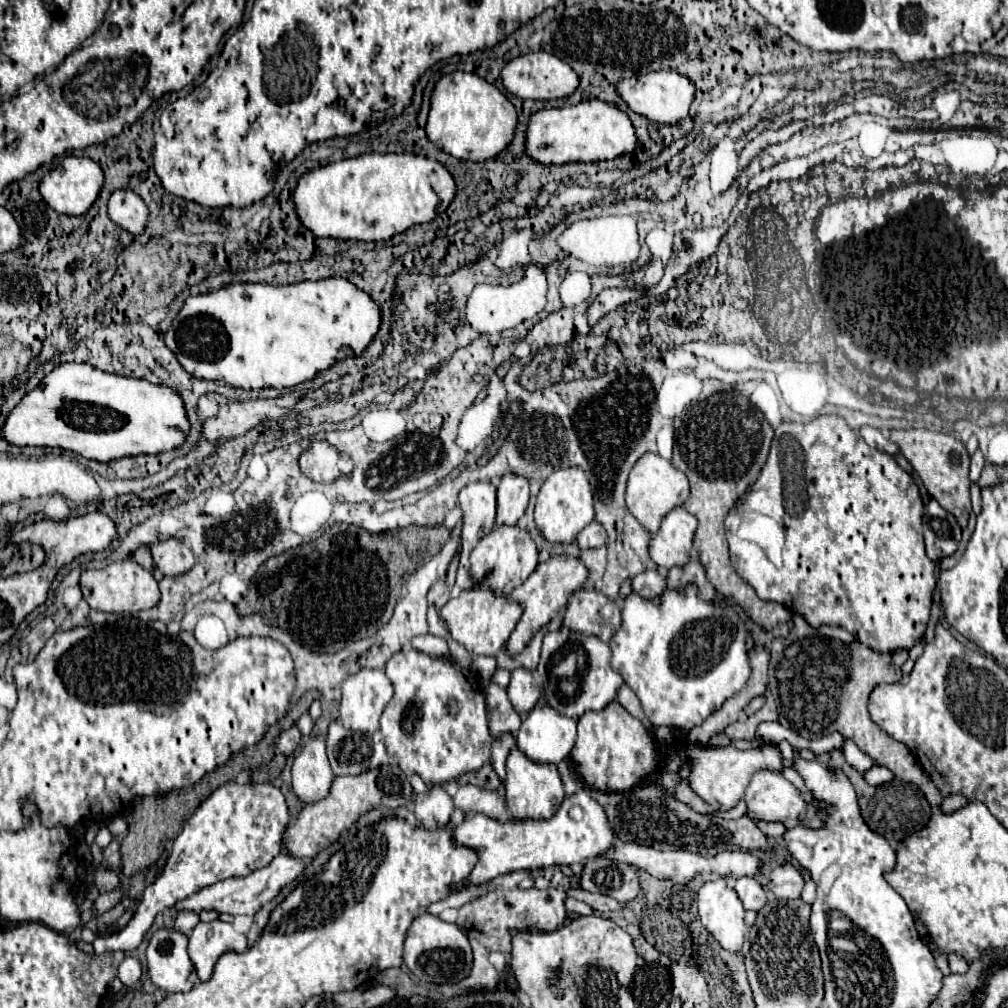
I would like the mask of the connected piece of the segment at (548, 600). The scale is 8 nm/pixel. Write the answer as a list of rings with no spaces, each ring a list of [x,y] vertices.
[[[562,554],[562,556],[552,556],[552,558],[546,560],[544,564],[538,564],[536,570],[528,576],[528,580],[526,580],[524,584],[516,586],[516,588],[506,596],[508,600],[522,604],[522,608],[524,608],[524,612],[522,612],[522,616],[520,616],[520,620],[518,620],[518,624],[516,624],[516,628],[514,628],[514,632],[510,634],[510,638],[508,638],[508,642],[506,642],[506,652],[508,652],[510,656],[520,654],[520,652],[526,648],[526,644],[530,642],[530,638],[532,638],[544,624],[548,624],[560,610],[566,608],[568,596],[570,596],[572,592],[576,592],[576,590],[582,588],[582,584],[586,582],[586,576],[588,576],[586,566],[584,566],[578,558],[574,558],[574,556],[564,556],[564,554]]]

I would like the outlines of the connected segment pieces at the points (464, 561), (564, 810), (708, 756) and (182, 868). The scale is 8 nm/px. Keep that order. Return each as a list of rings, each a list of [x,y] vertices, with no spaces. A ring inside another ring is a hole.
[[[474,482],[460,490],[460,510],[462,510],[462,554],[456,584],[464,590],[472,588],[468,554],[480,538],[484,538],[494,528],[496,518],[496,488],[490,482]]]
[[[580,788],[572,796],[566,796],[560,810],[550,820],[544,820],[544,836],[536,836],[536,820],[526,820],[518,824],[498,822],[498,820],[490,820],[484,814],[468,814],[462,824],[450,830],[450,834],[456,846],[464,846],[478,852],[478,862],[474,870],[464,882],[452,884],[452,892],[480,886],[500,874],[508,874],[514,870],[584,864],[584,860],[602,856],[606,850],[610,850],[614,840],[604,808],[588,794],[586,788]],[[572,808],[578,808],[578,812],[572,814]]]
[[[682,744],[680,752],[686,756],[684,766],[682,766],[682,778],[690,780],[692,790],[708,802],[716,810],[732,810],[742,798],[744,790],[752,778],[754,772],[758,770],[774,770],[780,772],[782,766],[782,754],[778,746],[774,744],[764,744],[758,750],[738,750],[732,746],[718,746],[718,748],[706,748],[706,746],[692,746],[692,744]]]
[[[228,782],[220,786],[216,792],[212,792],[192,814],[192,818],[184,824],[182,832],[174,840],[174,850],[164,866],[162,876],[158,878],[156,886],[152,892],[144,892],[142,902],[138,904],[134,916],[130,922],[124,926],[124,930],[118,930],[110,936],[98,936],[92,943],[95,954],[101,955],[112,951],[132,951],[140,946],[144,932],[152,926],[154,916],[168,908],[174,906],[180,898],[186,898],[188,894],[194,894],[196,890],[202,890],[204,886],[212,886],[214,882],[220,882],[224,878],[232,876],[246,876],[254,868],[264,868],[272,858],[276,858],[280,852],[284,852],[284,832],[288,826],[288,806],[284,800],[284,794],[274,788],[272,784],[238,784],[238,782]]]

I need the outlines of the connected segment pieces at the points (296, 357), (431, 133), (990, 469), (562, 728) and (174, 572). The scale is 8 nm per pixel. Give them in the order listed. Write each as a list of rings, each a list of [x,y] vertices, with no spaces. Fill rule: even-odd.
[[[346,278],[286,286],[246,282],[190,296],[164,340],[184,370],[196,378],[224,380],[244,390],[292,388],[338,360],[362,356],[380,322],[380,306]]]
[[[452,72],[440,78],[434,88],[426,122],[428,138],[452,154],[472,162],[484,162],[500,154],[512,140],[518,126],[518,112],[512,102],[490,82],[476,74]]]
[[[984,466],[982,476],[978,480],[978,486],[984,488],[984,486],[992,486],[996,482],[998,482],[998,468],[996,466]]]
[[[536,706],[516,736],[518,750],[538,764],[558,764],[568,758],[574,742],[576,720],[556,714],[550,706]]]
[[[168,538],[152,546],[152,558],[164,576],[180,576],[194,566],[192,550],[176,538]]]

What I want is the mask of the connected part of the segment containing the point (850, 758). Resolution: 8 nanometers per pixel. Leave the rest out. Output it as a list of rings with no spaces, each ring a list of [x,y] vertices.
[[[844,738],[842,754],[844,754],[846,762],[848,762],[852,768],[856,768],[858,772],[866,772],[866,770],[870,770],[870,768],[874,766],[874,762],[872,762],[852,740],[848,740],[848,738]]]

